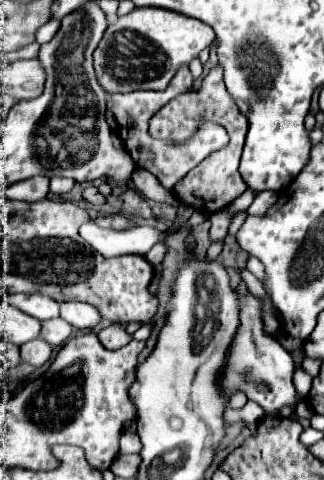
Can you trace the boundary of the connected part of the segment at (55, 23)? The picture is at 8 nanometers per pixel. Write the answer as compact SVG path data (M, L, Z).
M51 19L51 21L47 21L47 25L41 25L41 29L35 35L37 43L43 45L43 43L51 41L51 37L57 33L57 29L59 29L59 19Z

